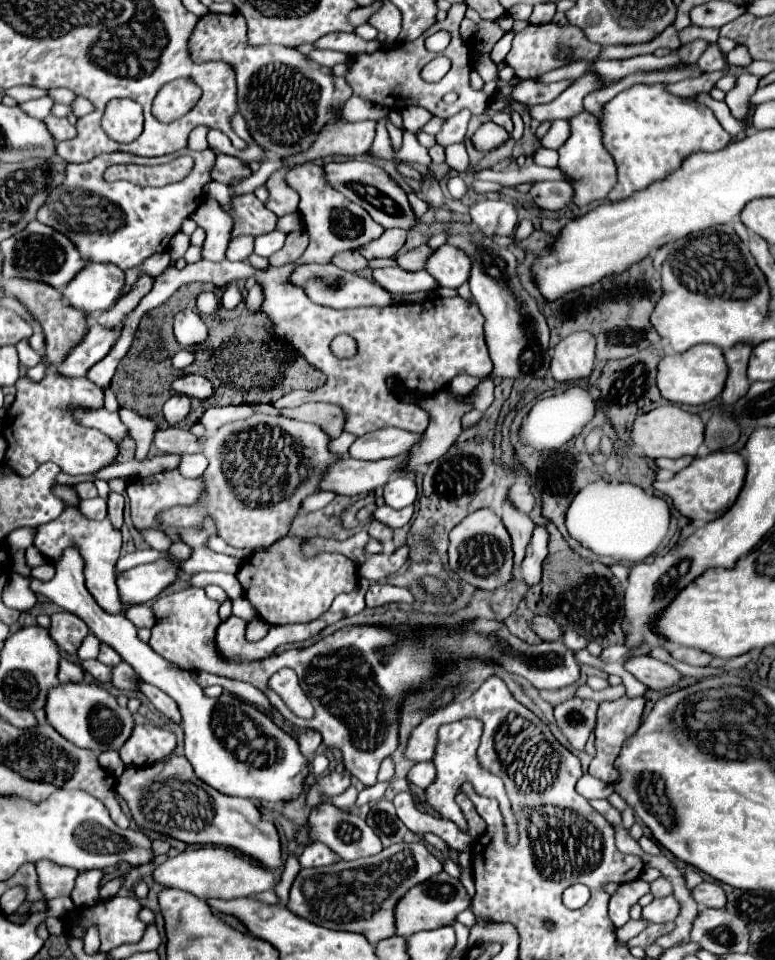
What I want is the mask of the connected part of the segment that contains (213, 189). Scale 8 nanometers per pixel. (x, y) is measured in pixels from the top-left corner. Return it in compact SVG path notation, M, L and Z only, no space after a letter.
M211 181L203 188L205 197L207 199L211 198L219 202L225 211L229 211L229 199L232 195L230 189L231 188L228 185L217 181Z

